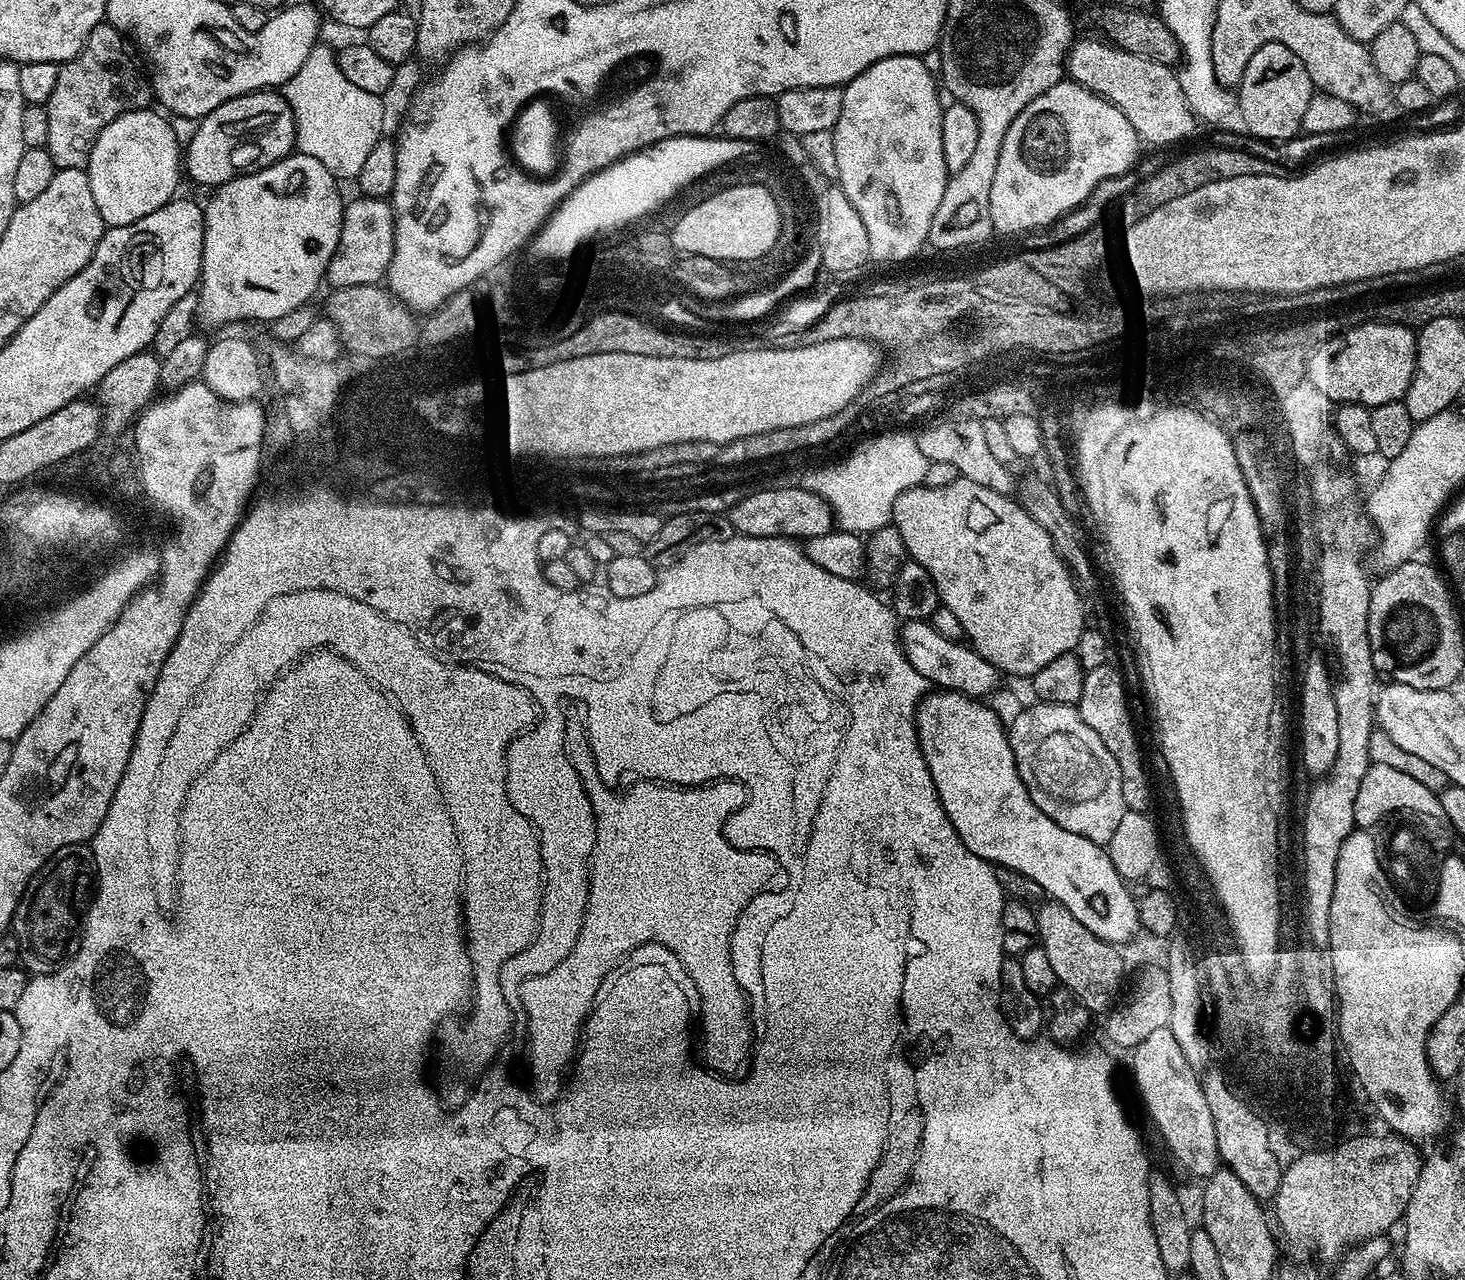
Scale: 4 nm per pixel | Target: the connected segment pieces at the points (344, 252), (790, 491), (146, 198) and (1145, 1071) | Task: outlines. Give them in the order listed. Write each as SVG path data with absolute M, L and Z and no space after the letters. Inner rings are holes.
M361 194L356 198L357 200L352 201L349 199L344 205L342 234L334 250L334 258L330 258L326 280L333 289L367 284L379 285L387 277L388 267L392 261L394 234L391 203L387 199L376 199Z
M798 484L780 488L764 488L746 496L741 495L729 509L728 517L737 535L750 537L786 537L791 540L807 540L833 531L834 528L832 509L827 502Z
M146 107L124 112L114 118L114 122L110 122L94 141L86 171L90 178L90 194L94 194L94 206L98 206L98 214L102 214L108 228L130 226L130 222L154 214L154 210L166 206L177 195L176 187L182 177L182 145L178 138L174 138L171 119L159 111L152 111L151 107Z
M1167 1027L1152 1031L1131 1049L1130 1056L1132 1056L1132 1080L1136 1083L1136 1092L1140 1095L1140 1100L1144 1103L1153 1126L1160 1131L1165 1146L1172 1151L1173 1158L1192 1176L1207 1178L1214 1175L1217 1168L1221 1167L1218 1134L1214 1134L1214 1118L1210 1114L1210 1105L1206 1102L1201 1077L1197 1069L1192 1068L1190 1062L1186 1062L1172 1031Z

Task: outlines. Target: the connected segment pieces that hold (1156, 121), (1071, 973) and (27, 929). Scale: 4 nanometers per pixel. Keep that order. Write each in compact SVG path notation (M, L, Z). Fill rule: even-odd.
M1073 39L1068 49L1066 76L1118 106L1145 145L1157 144L1164 148L1167 144L1176 144L1186 139L1198 125L1198 118L1186 102L1186 94L1182 94L1180 77L1171 67L1123 52L1103 39Z
M1053 900L1045 902L1039 905L1041 908L1036 912L1037 937L1040 947L1046 950L1057 981L1069 989L1089 1013L1107 1011L1117 999L1115 996L1126 972L1116 945L1108 944L1091 934L1061 903Z
M87 843L62 846L62 850L55 852L34 874L18 902L10 929L11 935L18 938L20 958L29 973L57 972L68 965L74 954L78 954L80 937L84 935L84 917L88 915L88 906L94 899L96 881L95 859Z

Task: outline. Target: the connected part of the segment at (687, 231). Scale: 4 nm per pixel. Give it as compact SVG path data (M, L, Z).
M735 188L733 192L707 199L691 211L676 228L676 244L691 249L708 262L715 256L745 256L750 262L755 254L764 249L772 252L777 247L779 228L778 206L770 193L760 192L760 188Z

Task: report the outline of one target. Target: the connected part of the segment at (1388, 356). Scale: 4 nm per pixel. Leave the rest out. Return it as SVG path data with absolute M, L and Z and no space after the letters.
M1373 322L1354 326L1336 337L1329 338L1324 352L1310 357L1306 380L1321 397L1324 395L1326 399L1333 400L1333 405L1364 404L1367 408L1374 409L1386 402L1403 400L1415 369L1416 332L1402 324Z

